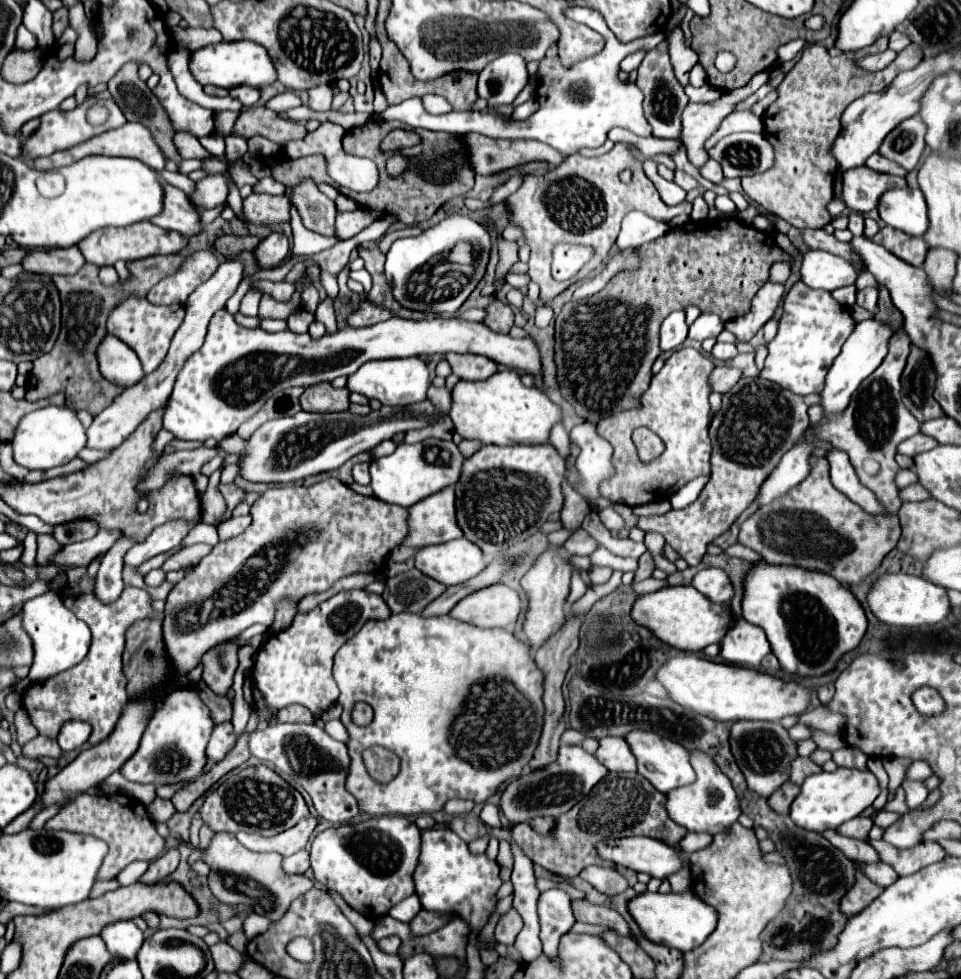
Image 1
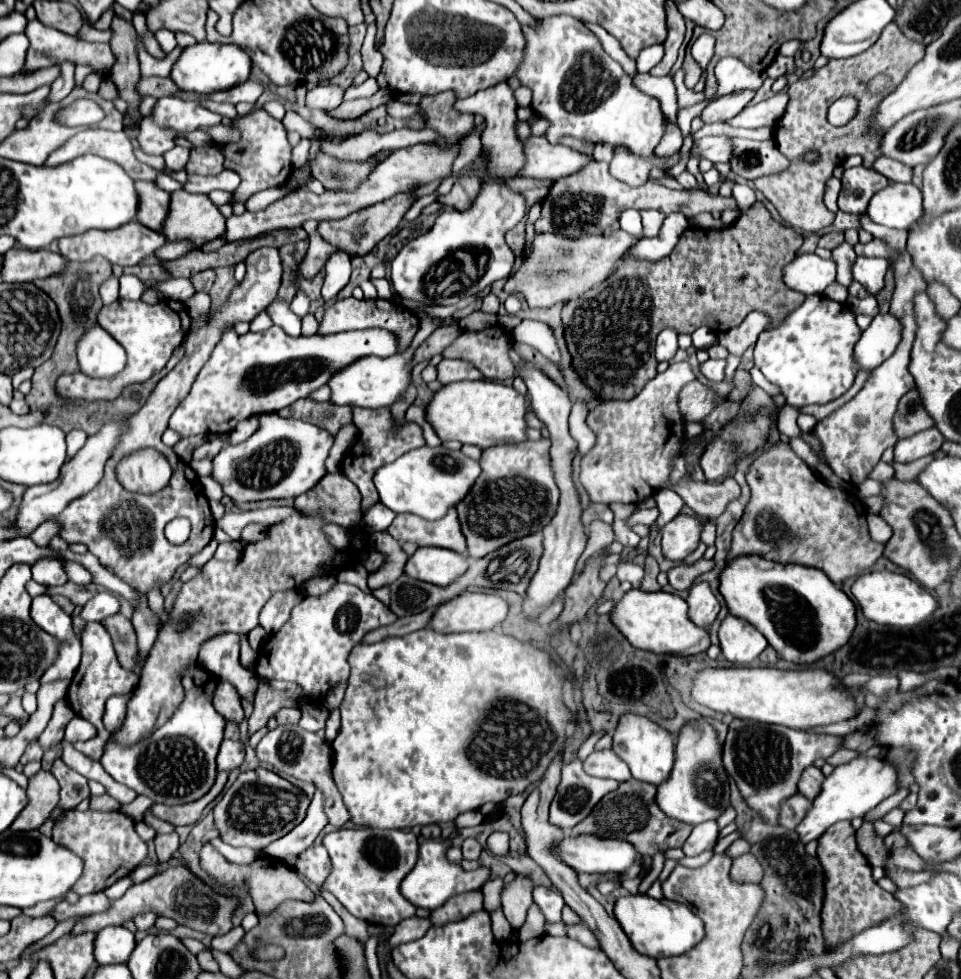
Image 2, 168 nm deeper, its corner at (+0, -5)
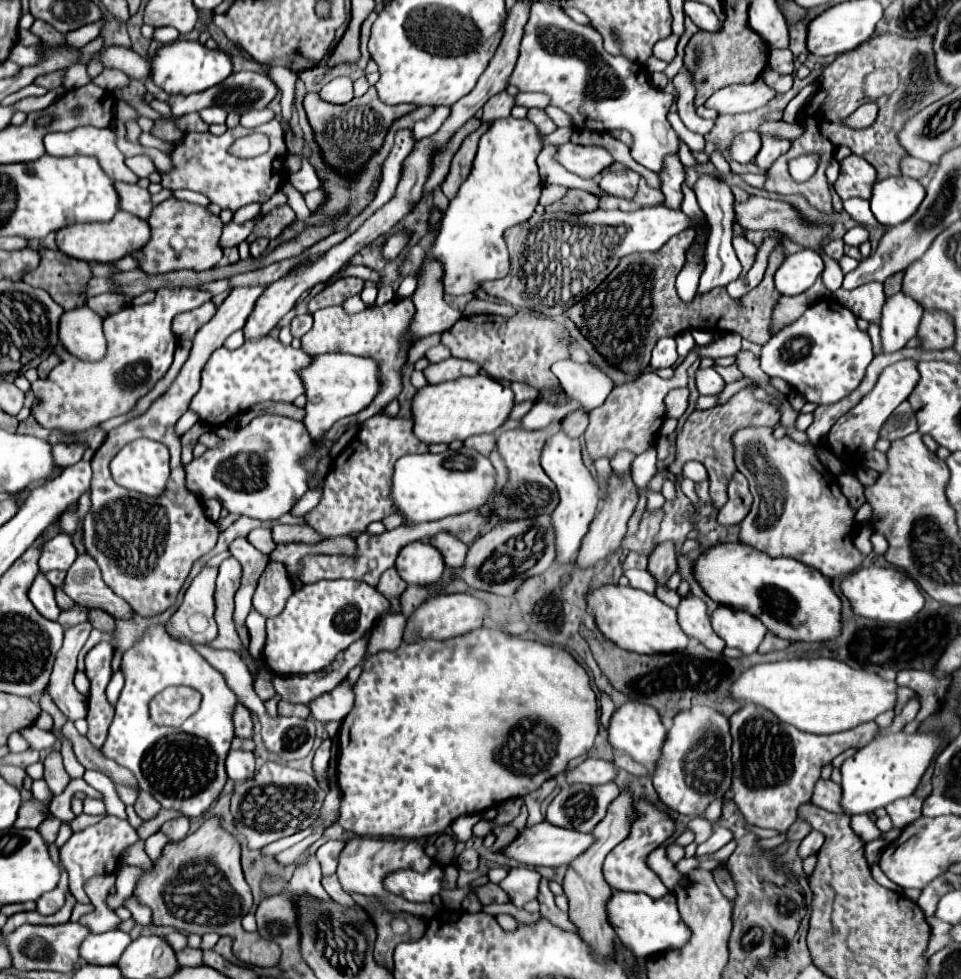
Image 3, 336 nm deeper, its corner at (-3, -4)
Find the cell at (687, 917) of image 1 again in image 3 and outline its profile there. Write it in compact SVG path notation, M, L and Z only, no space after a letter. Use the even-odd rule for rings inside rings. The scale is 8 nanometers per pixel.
M615 891L607 901L607 921L615 929L623 947L627 947L635 957L645 959L649 955L679 949L691 937L689 927L683 923L677 911L677 899L667 893L661 899L651 899L645 893L619 893Z

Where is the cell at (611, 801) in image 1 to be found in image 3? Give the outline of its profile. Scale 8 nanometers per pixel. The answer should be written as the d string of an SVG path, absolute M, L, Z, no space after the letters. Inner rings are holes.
M693 819L689 823L689 831L695 833L695 843L701 845L701 843L705 843L713 835L713 825L707 819Z

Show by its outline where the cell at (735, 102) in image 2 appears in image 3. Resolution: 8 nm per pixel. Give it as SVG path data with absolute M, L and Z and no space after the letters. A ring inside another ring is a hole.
M757 79L755 83L749 85L731 85L725 87L723 91L713 93L705 101L705 107L719 111L719 115L747 113L767 105L775 95L777 95L775 89L771 89L765 81Z

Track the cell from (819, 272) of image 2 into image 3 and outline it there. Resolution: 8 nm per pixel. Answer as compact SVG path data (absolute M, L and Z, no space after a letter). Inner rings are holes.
M811 249L787 255L775 273L775 289L781 295L799 295L823 273L823 259Z

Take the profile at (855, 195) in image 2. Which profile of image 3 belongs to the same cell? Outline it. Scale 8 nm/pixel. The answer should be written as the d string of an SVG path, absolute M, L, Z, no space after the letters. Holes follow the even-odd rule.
M851 153L841 161L841 173L833 187L843 201L849 197L871 199L871 189L875 181L877 181L875 169L865 159L859 159L859 155Z

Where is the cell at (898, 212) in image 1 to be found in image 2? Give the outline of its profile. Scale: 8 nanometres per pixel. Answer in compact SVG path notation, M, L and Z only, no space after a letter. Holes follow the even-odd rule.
M894 182L872 196L866 214L876 224L910 230L922 216L922 192L914 184Z

